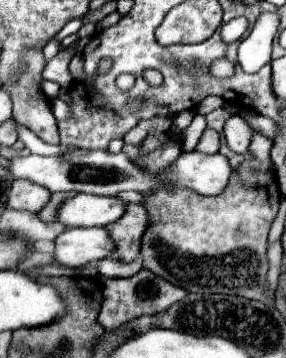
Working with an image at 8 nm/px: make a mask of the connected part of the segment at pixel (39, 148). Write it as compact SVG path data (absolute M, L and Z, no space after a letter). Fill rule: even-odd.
M17 124L17 136L19 140L23 140L23 144L31 150L31 154L41 154L41 156L59 156L65 152L65 148L61 146L51 146L47 142L43 142L41 138L37 138L29 128L19 126Z

